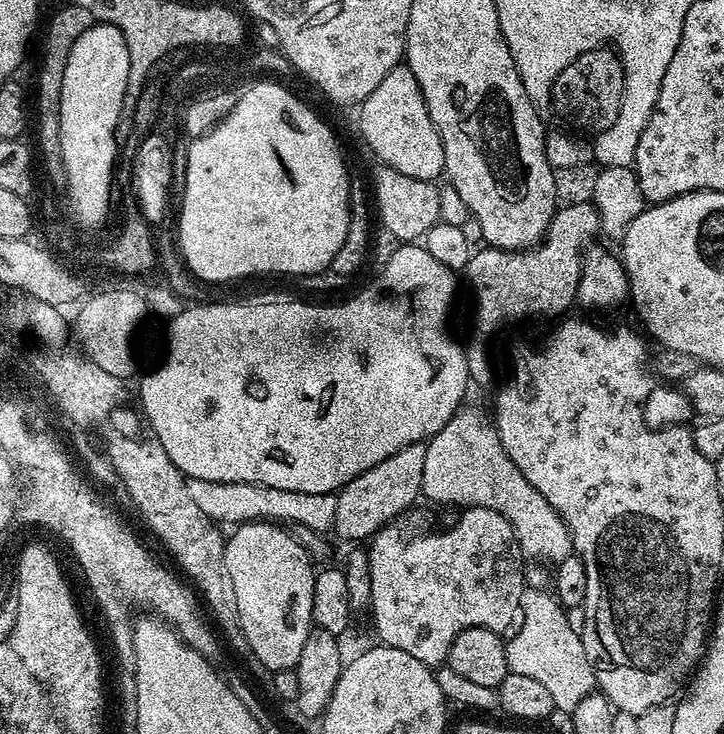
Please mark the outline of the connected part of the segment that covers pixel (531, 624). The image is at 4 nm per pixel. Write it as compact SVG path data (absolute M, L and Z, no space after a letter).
M525 587L522 594L522 627L518 634L507 637L504 649L509 672L534 678L554 698L556 712L571 714L596 688L596 676L586 658L580 633L568 621L569 614L551 591Z

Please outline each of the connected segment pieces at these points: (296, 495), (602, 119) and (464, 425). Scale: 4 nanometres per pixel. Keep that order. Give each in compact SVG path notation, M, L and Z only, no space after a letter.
M188 480L188 489L190 490L190 498L194 498L198 510L202 510L202 514L206 514L206 518L219 522L221 525L239 526L250 520L267 520L269 522L288 522L284 520L290 520L293 523L291 525L309 528L312 532L328 534L333 531L337 495L335 492L301 494L299 490L274 490L270 486L262 486L261 484L219 484L205 480Z
M601 46L574 58L574 62L570 62L570 66L566 66L566 70L562 70L562 74L558 74L558 78L554 78L550 108L569 124L565 124L569 129L580 134L588 134L584 132L599 134L614 125L619 116L619 108L622 106L623 92L624 63L620 61L619 55L611 47Z
M461 406L452 415L450 422L446 422L446 426L427 441L426 462L422 471L421 484L423 499L433 500L436 504L460 504L461 509L489 508L494 510L502 514L506 522L510 522L525 561L549 560L549 565L560 564L564 558L573 555L572 535L568 533L568 528L564 525L564 519L553 510L550 502L546 502L546 498L542 498L542 494L538 494L538 490L534 490L534 486L530 486L530 482L526 482L526 478L522 478L514 462L510 462L506 450L502 450L502 442L496 433L495 423L490 422L489 413L487 416L476 408L468 407Z

